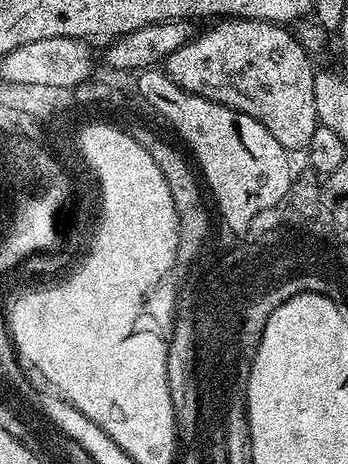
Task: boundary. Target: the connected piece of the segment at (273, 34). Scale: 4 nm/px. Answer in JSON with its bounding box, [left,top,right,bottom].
[178,18,319,151]

